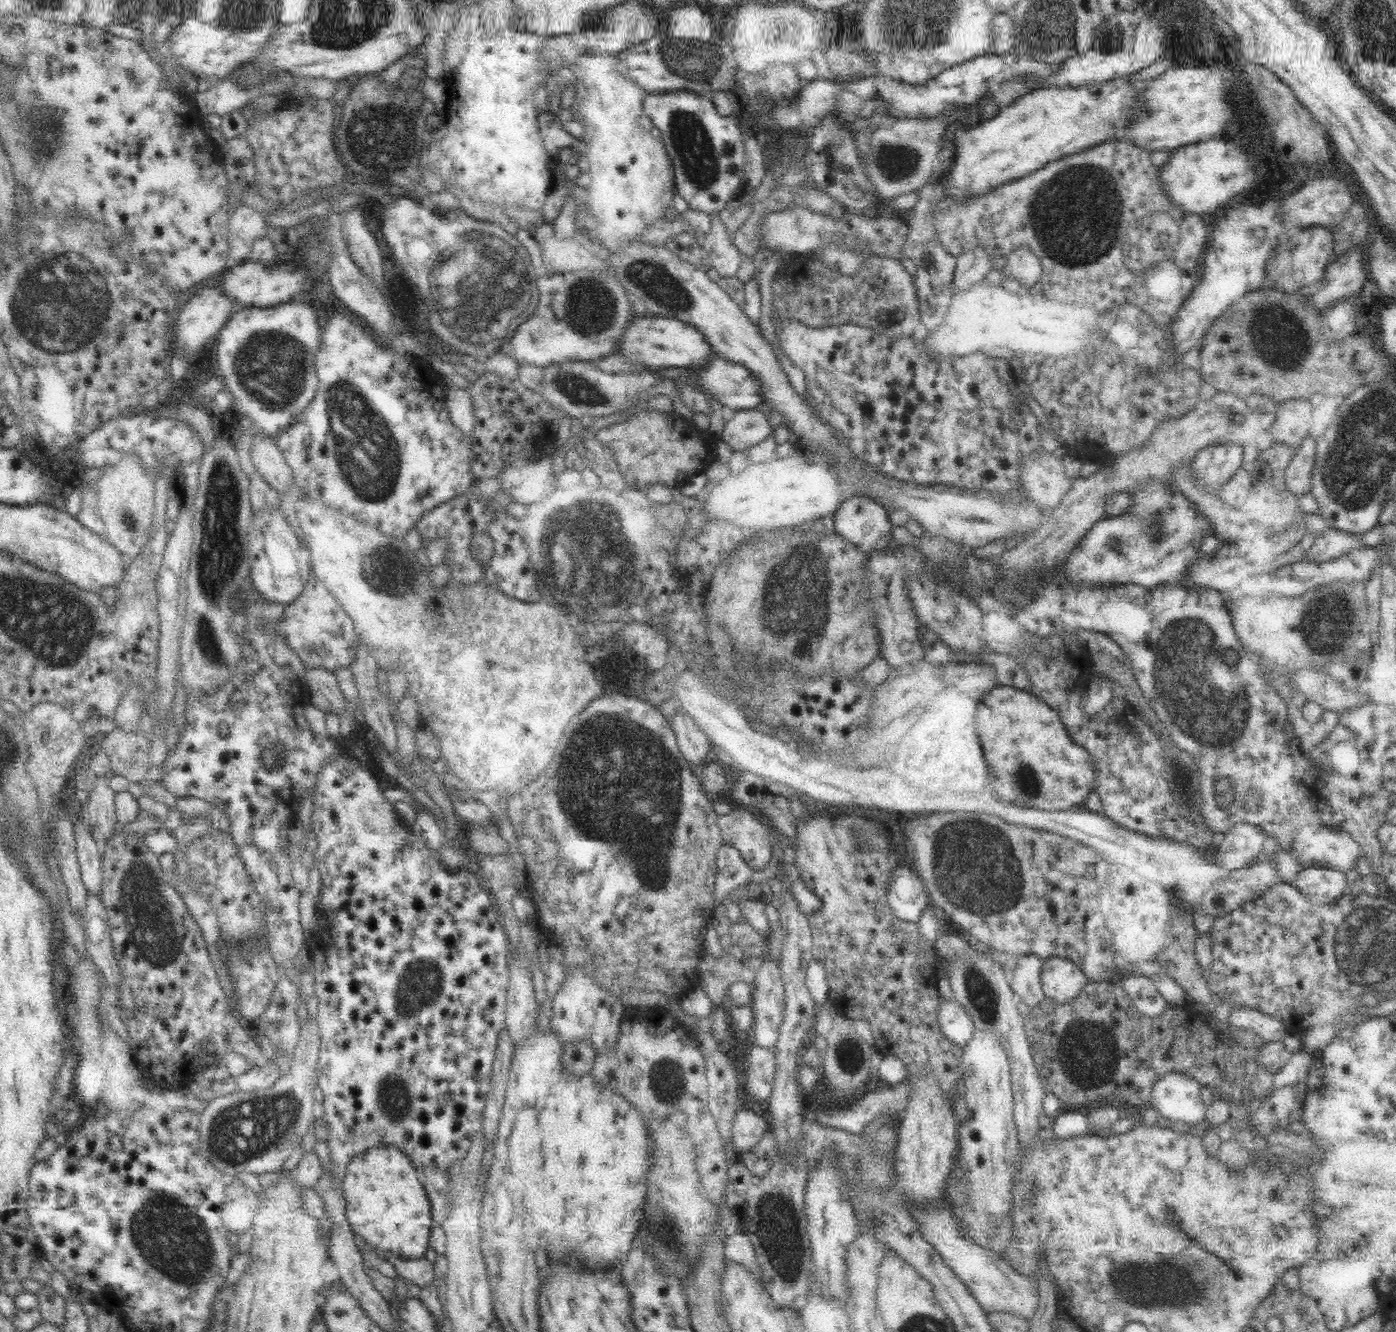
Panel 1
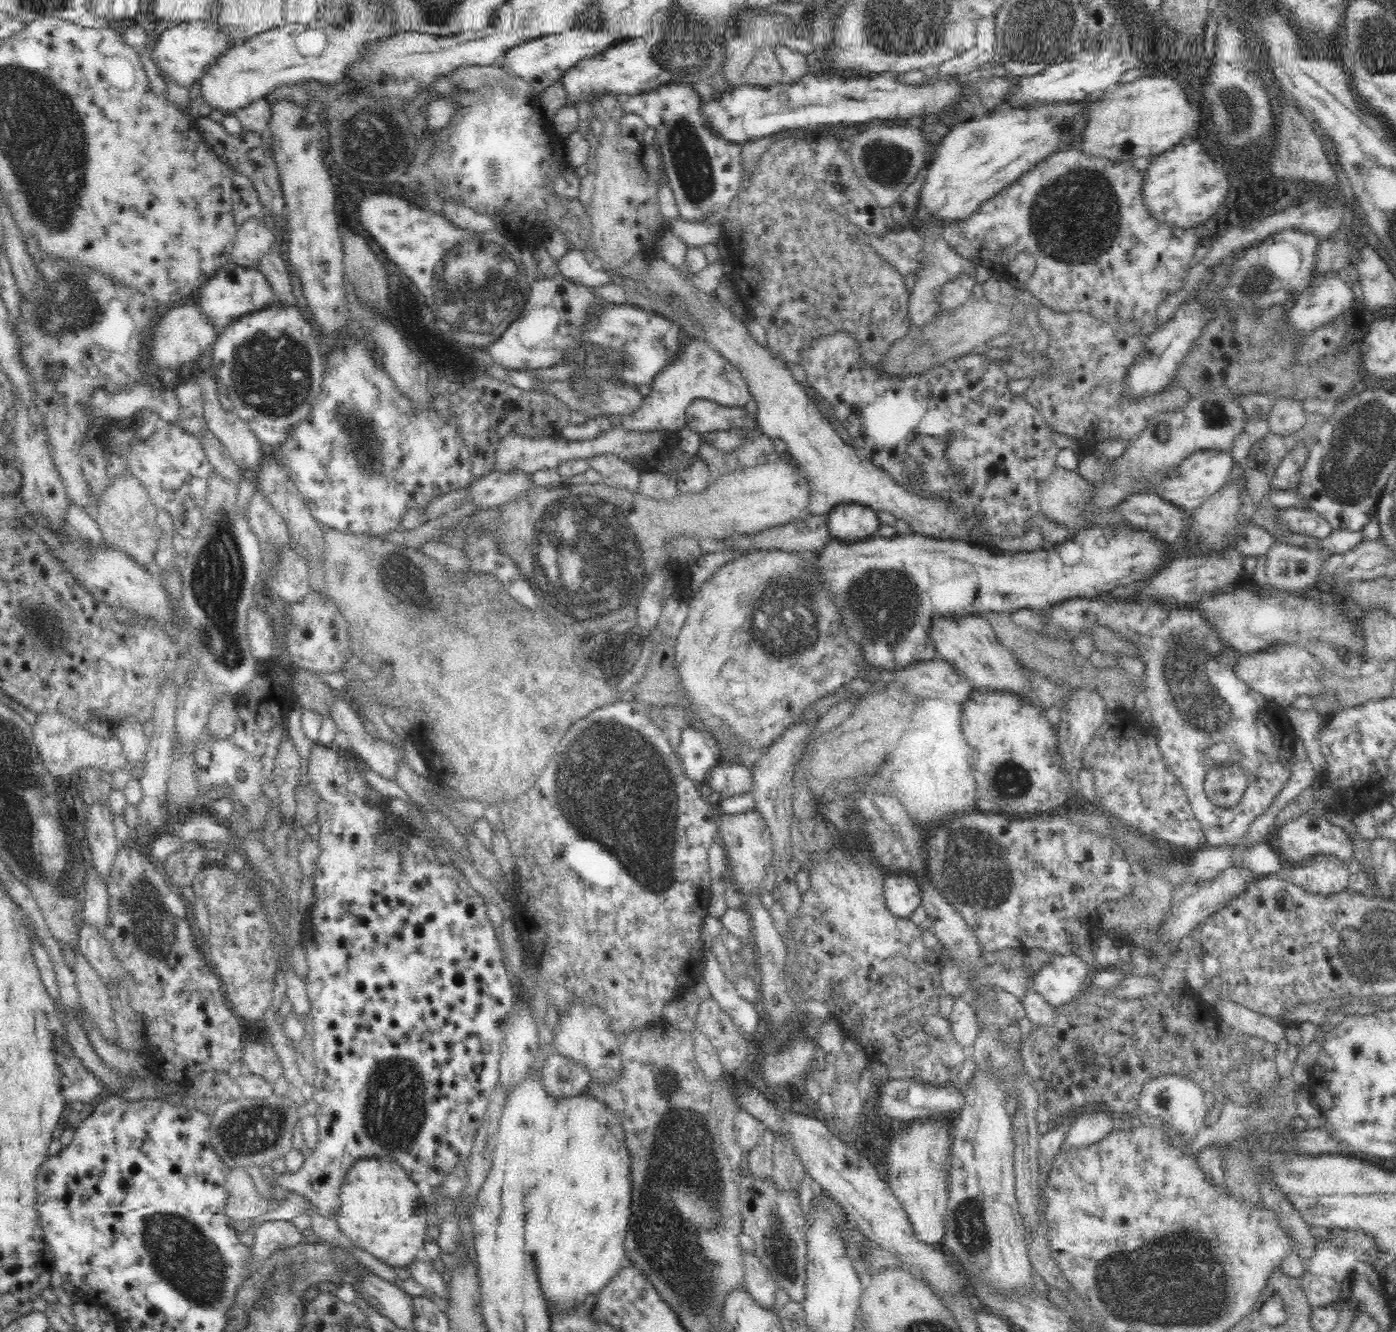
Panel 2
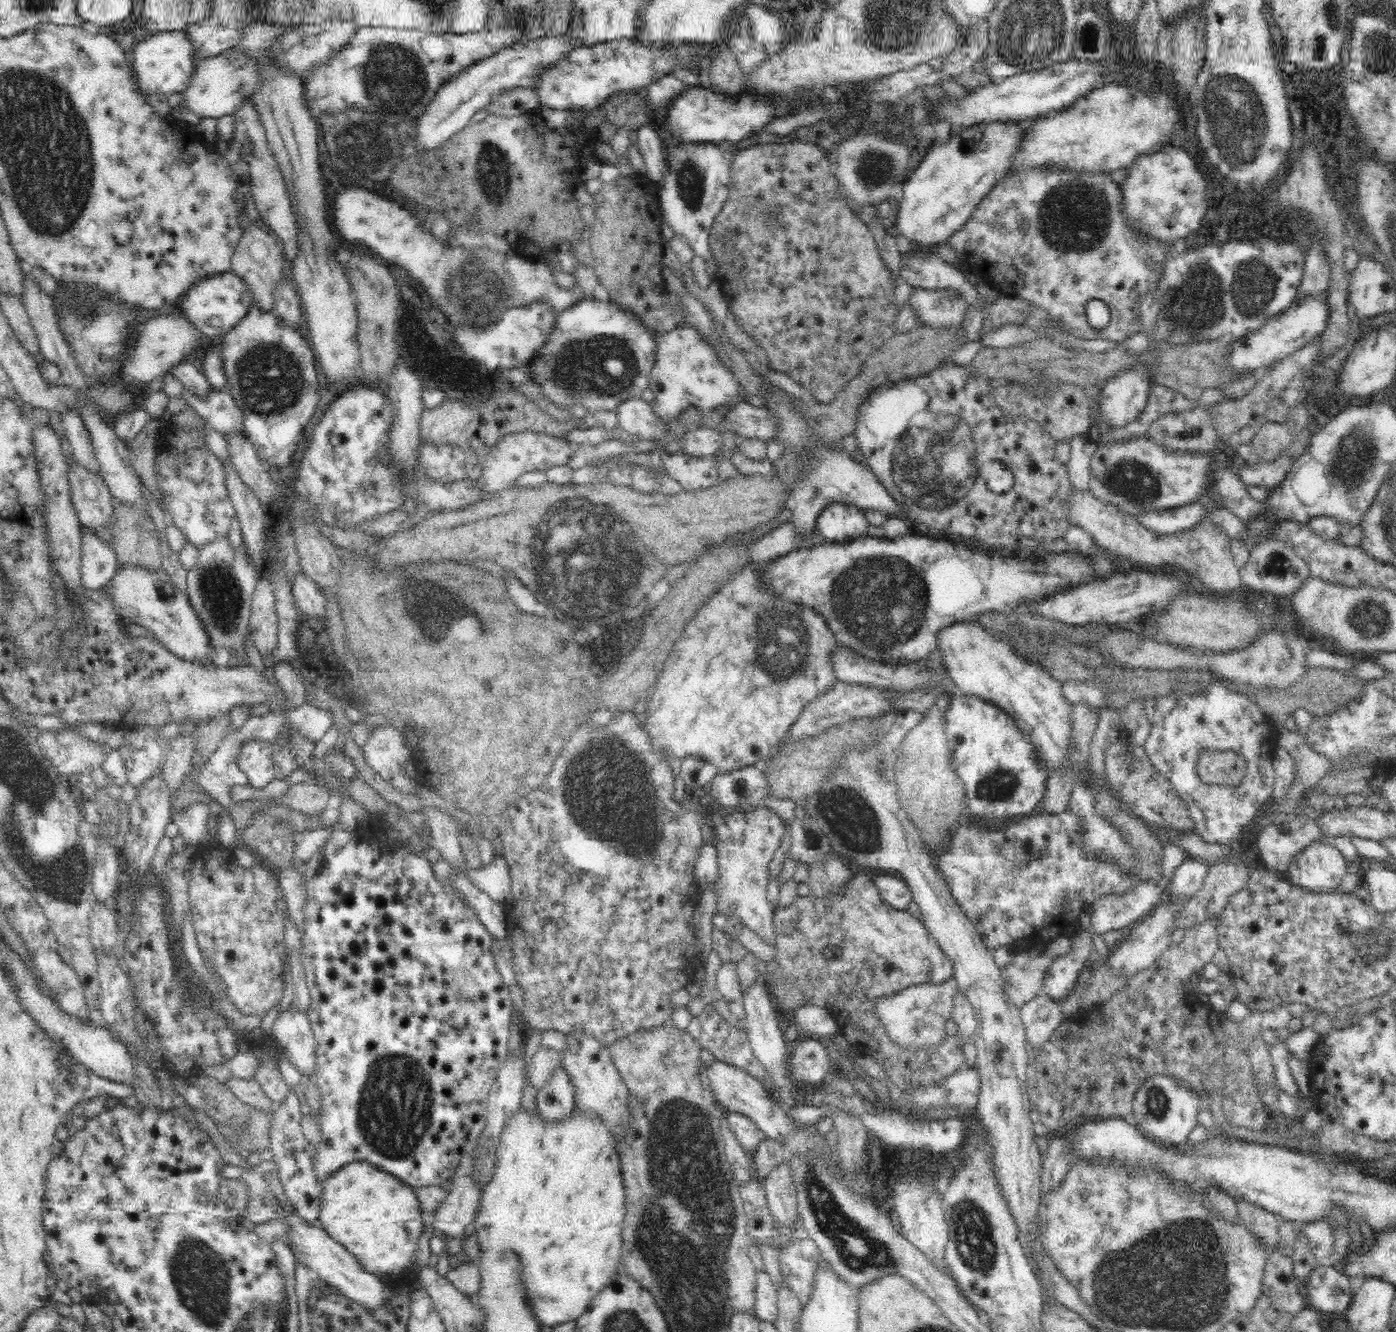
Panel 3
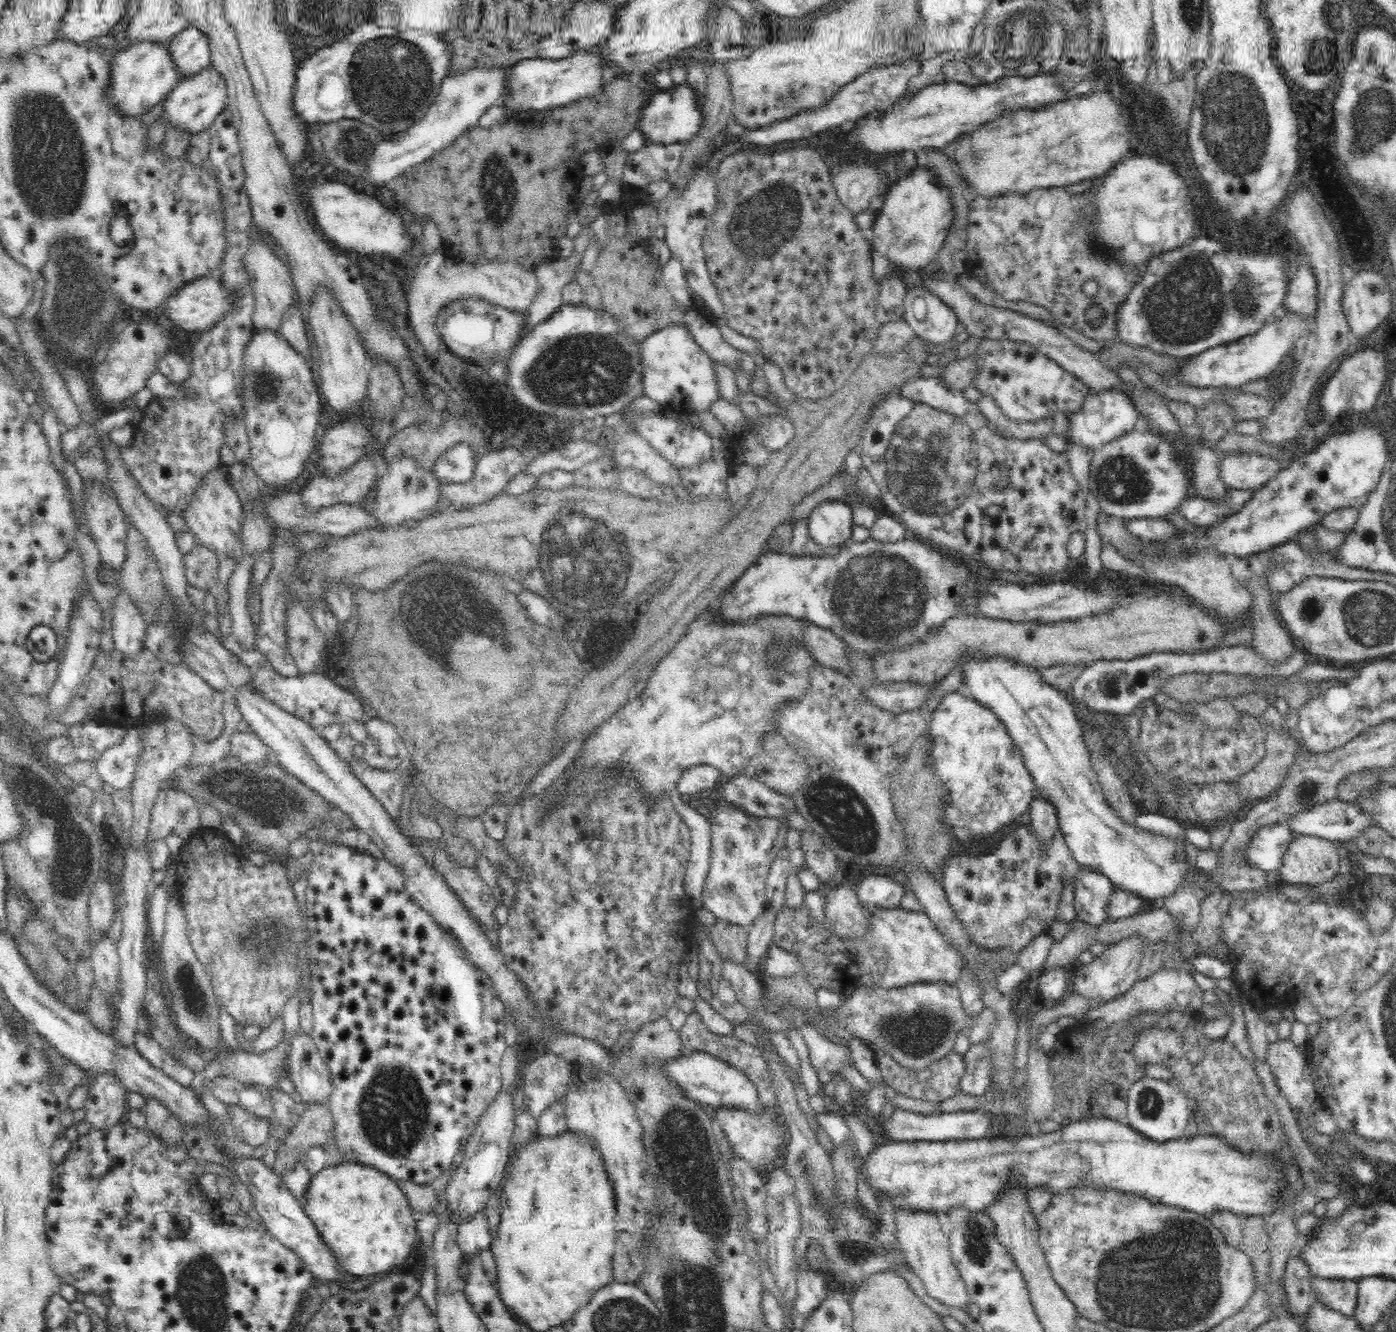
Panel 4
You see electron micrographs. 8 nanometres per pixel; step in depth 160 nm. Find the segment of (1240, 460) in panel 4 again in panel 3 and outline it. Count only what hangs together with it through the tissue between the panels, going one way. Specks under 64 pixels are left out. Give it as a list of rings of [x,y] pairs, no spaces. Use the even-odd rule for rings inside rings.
[[[1284,452],[1275,458],[1273,463],[1260,463],[1255,467],[1245,465],[1239,470],[1238,475],[1248,485],[1256,484],[1276,489],[1285,481],[1285,476],[1294,466],[1295,460],[1294,456]]]

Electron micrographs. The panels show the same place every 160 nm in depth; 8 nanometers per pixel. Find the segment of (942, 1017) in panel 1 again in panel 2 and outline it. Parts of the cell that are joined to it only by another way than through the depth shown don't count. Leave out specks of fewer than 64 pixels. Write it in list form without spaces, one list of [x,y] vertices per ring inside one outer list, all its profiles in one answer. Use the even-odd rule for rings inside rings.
[[[957,997],[950,1012],[948,1012],[948,1017],[949,1031],[952,1038],[967,1051],[973,1049],[979,1030],[976,1013],[972,1011],[968,998]]]

